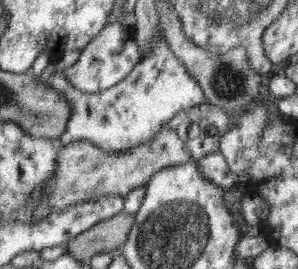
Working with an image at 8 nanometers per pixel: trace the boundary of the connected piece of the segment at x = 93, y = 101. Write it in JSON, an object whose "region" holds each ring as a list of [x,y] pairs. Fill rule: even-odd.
{"region":[[[160,38],[158,43],[153,46],[153,52],[143,58],[131,70],[131,73],[113,87],[104,89],[97,93],[85,93],[80,89],[75,89],[64,76],[63,70],[57,70],[47,79],[48,86],[55,88],[60,94],[63,94],[68,102],[72,105],[72,117],[68,121],[66,132],[59,139],[62,146],[66,146],[75,141],[90,141],[101,151],[126,151],[140,147],[153,139],[160,129],[173,120],[181,111],[191,109],[204,103],[204,90],[198,85],[198,81],[188,70],[185,69],[184,63],[169,49],[166,38]]]}

